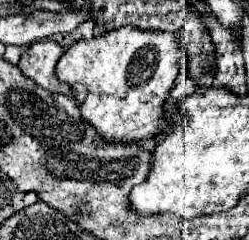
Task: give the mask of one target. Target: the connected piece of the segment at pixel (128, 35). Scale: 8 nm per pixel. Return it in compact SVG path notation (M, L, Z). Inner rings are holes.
M120 27L112 33L104 33L90 41L74 43L58 61L56 77L62 83L68 83L74 91L76 105L80 107L82 119L92 125L102 137L104 143L138 143L142 139L150 139L160 133L162 121L162 105L174 87L178 77L178 61L182 59L182 49L178 49L178 41L174 33L164 31L142 31L136 27Z

